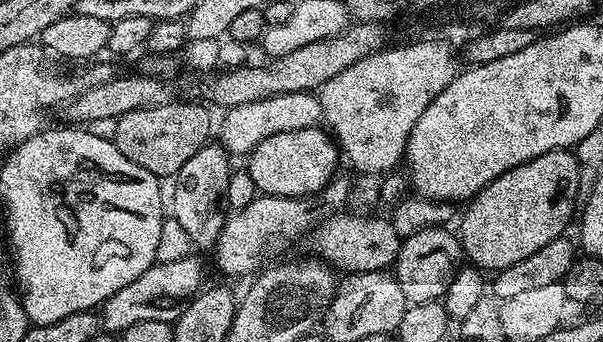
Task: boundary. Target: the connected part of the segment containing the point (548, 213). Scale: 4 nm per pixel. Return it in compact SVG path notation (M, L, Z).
M557 148L500 174L500 178L481 188L474 199L465 205L466 213L462 216L460 243L465 259L482 270L516 266L516 262L524 262L524 258L536 254L536 250L541 250L548 246L548 242L563 235L567 231L565 228L569 226L570 219L573 216L575 219L576 209L580 204L580 172L575 153L565 148Z

